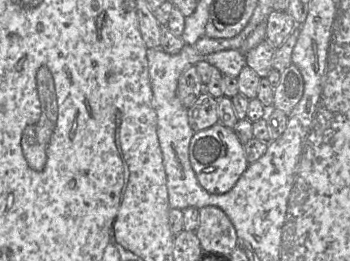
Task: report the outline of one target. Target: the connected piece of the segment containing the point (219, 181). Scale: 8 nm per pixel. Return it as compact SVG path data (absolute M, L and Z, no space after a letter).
M221 123L194 134L189 156L200 185L211 194L225 194L232 190L249 166L244 145L235 131Z

